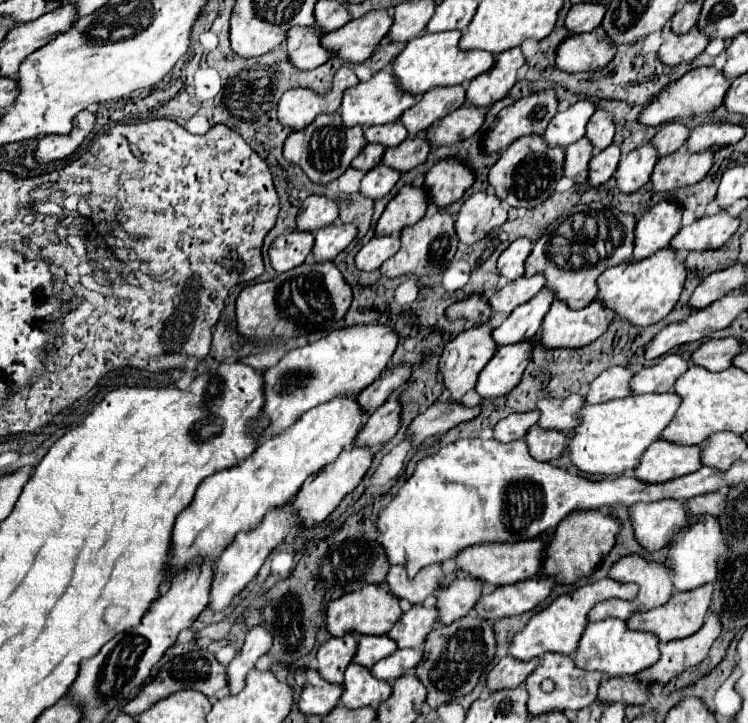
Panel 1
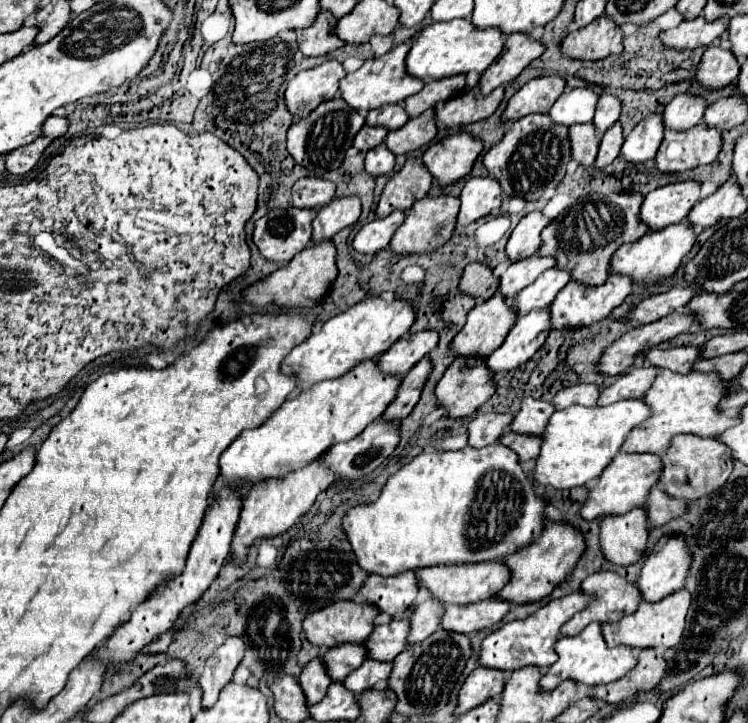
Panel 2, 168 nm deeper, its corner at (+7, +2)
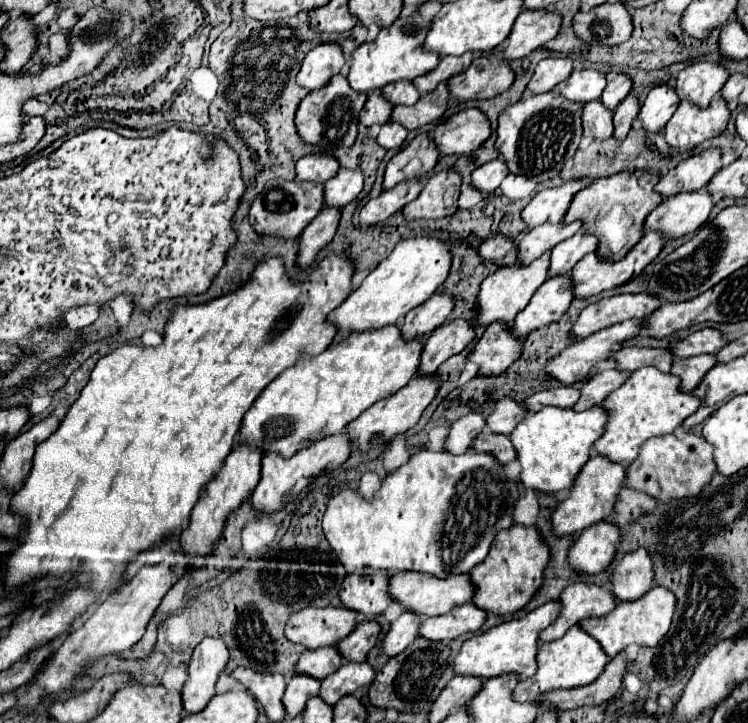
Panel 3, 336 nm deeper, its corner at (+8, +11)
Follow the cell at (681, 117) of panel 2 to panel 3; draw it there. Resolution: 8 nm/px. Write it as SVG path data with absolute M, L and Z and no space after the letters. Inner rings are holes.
M698 60L678 74L678 84L676 84L678 98L686 98L698 104L700 108L706 108L714 98L714 94L722 90L728 76L730 74L720 62Z

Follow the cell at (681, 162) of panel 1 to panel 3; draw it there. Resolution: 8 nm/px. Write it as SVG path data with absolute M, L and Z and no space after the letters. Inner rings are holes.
M716 96L708 108L696 108L690 100L682 100L678 110L666 124L666 142L680 152L696 148L700 142L720 136L730 120L724 98Z

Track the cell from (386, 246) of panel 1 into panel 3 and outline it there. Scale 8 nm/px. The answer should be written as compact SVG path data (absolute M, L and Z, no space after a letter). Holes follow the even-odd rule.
M404 180L390 190L384 190L380 196L370 198L366 206L360 210L360 224L372 226L380 220L386 220L396 210L404 208L410 200L414 200L422 192L420 180Z

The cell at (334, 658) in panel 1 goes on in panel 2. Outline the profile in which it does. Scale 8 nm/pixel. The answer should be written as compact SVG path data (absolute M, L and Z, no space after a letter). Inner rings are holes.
M321 655L311 659L301 675L299 675L299 683L305 689L305 697L309 705L315 705L317 701L321 701L327 693L327 687L331 685L329 681L329 673L325 673L325 665L321 665Z

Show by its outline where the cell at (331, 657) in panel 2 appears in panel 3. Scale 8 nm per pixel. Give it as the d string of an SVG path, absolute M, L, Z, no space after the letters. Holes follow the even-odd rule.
M336 646L302 650L302 654L296 662L294 674L306 674L316 680L324 680L324 676L330 676L340 666L342 666L342 658L340 658Z

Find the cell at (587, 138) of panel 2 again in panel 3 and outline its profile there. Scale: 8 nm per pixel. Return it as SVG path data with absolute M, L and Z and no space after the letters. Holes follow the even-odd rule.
M592 100L584 106L582 114L582 124L584 124L584 136L592 138L610 138L614 132L612 124L614 110L604 108L602 100Z

